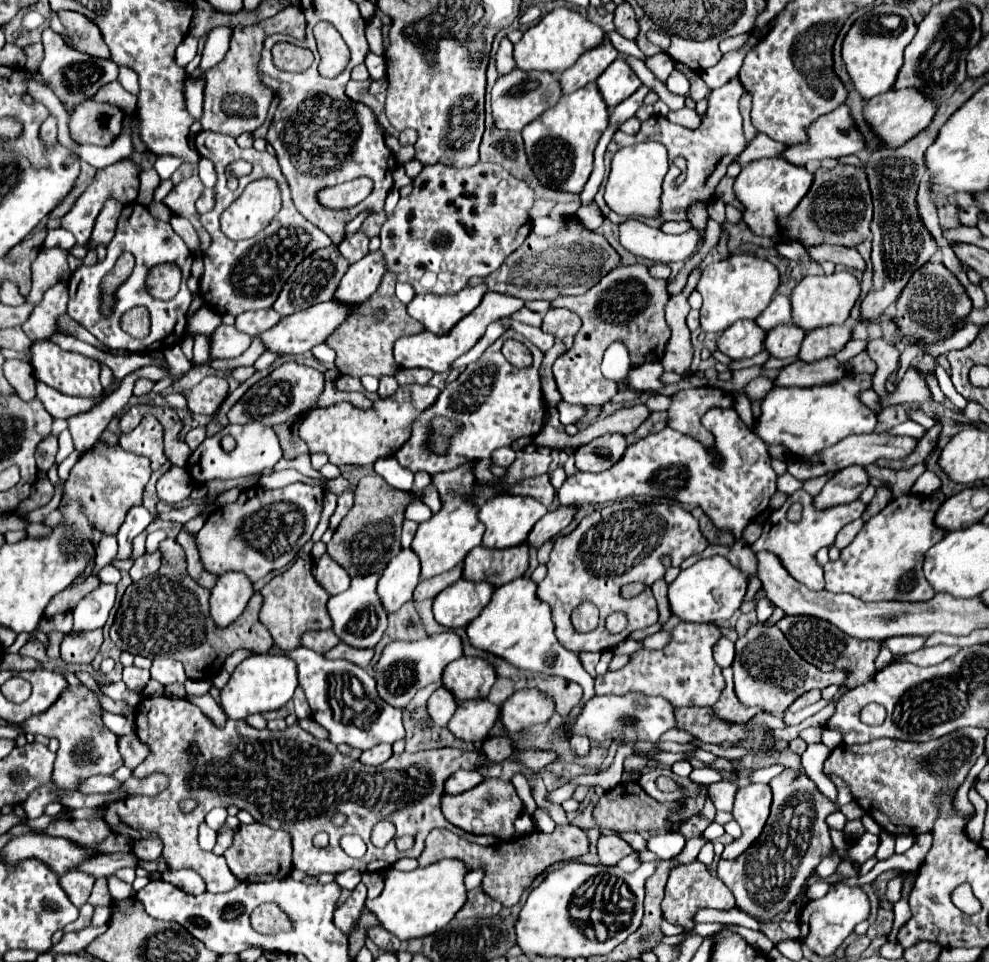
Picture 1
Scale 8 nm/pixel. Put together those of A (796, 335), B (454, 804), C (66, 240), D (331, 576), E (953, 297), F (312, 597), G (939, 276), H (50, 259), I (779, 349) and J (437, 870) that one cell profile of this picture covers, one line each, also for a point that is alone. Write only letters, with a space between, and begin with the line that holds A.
A I
B
C
D
E G
F
H
J

